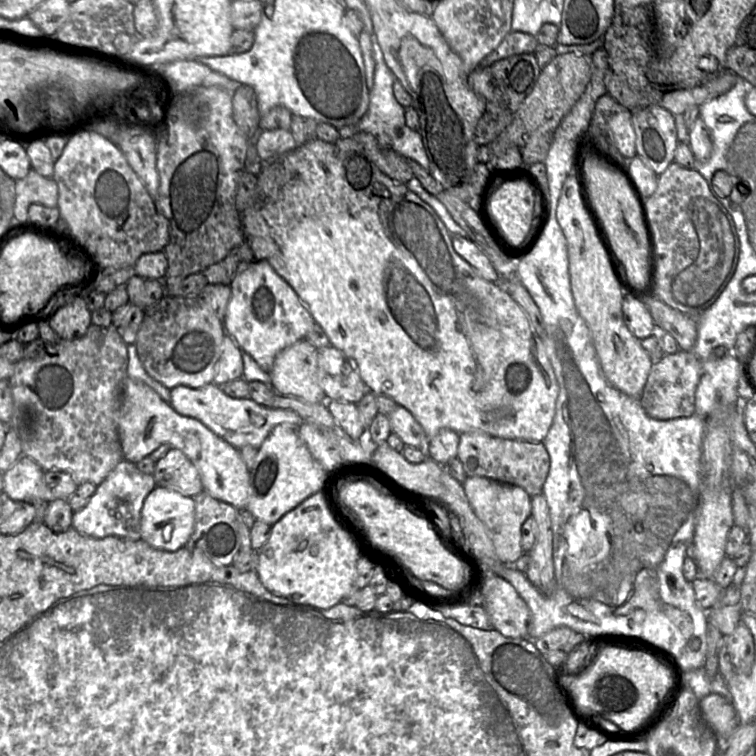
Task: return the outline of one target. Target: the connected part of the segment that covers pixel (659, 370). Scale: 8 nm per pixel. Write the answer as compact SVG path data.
M679 350L675 354L664 355L662 359L653 364L647 382L639 398L645 412L657 420L671 420L681 417L690 417L694 413L695 392L703 374L702 361L691 352Z

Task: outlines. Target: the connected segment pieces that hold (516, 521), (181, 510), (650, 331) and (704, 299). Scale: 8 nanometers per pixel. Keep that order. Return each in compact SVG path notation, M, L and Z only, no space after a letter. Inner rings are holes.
M468 477L463 487L476 516L490 534L500 561L513 563L518 560L524 553L521 545L521 527L531 516L531 497L521 487L485 477Z
M162 486L154 488L146 497L141 511L141 539L153 548L177 551L190 539L195 526L195 500Z
M626 296L622 303L623 320L633 336L644 340L656 333L655 322L645 303Z
M674 161L662 174L658 176L657 189L652 196L646 199L646 208L656 243L654 276L650 292L671 308L689 315L690 317L699 317L716 302L736 271L740 255L740 241L735 229L733 219L727 210L722 206L722 204L714 197L709 184L698 171L684 169Z

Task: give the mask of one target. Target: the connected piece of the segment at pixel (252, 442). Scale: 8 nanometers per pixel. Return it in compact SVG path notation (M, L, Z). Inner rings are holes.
M214 383L200 388L178 386L171 390L171 406L180 415L194 418L237 449L244 446L260 448L274 428L281 424L299 427L302 418L290 410L261 406L252 399L234 399Z

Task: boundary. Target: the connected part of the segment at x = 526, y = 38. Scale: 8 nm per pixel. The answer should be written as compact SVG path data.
M511 30L500 44L485 56L479 63L479 68L516 54L534 53L538 46L537 37L529 33Z

